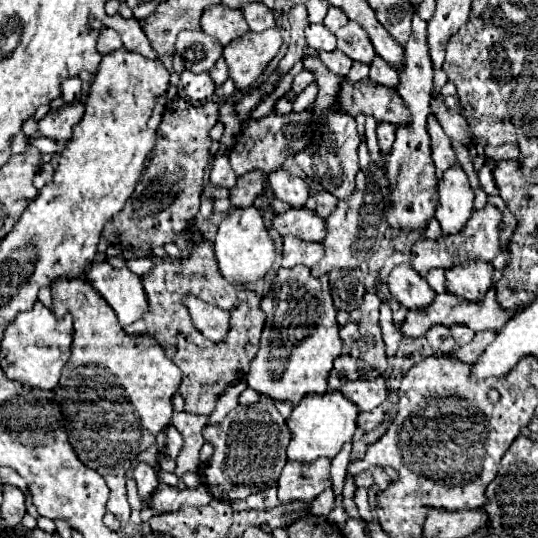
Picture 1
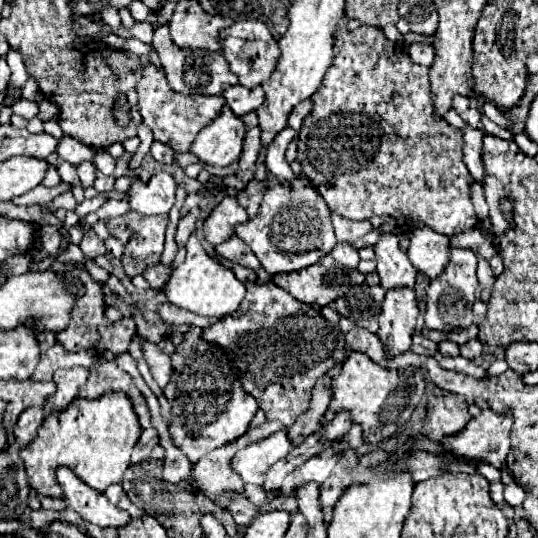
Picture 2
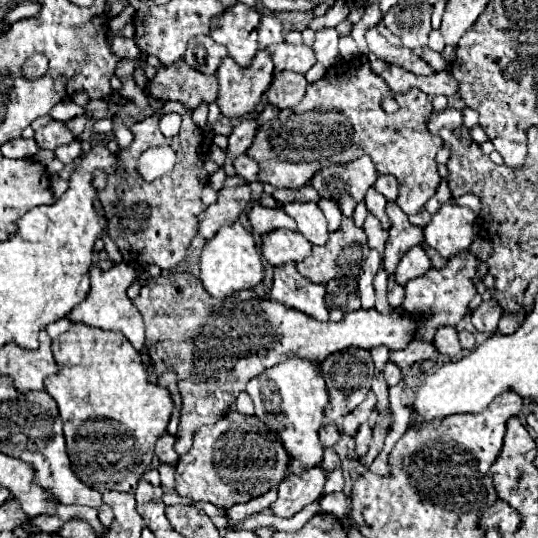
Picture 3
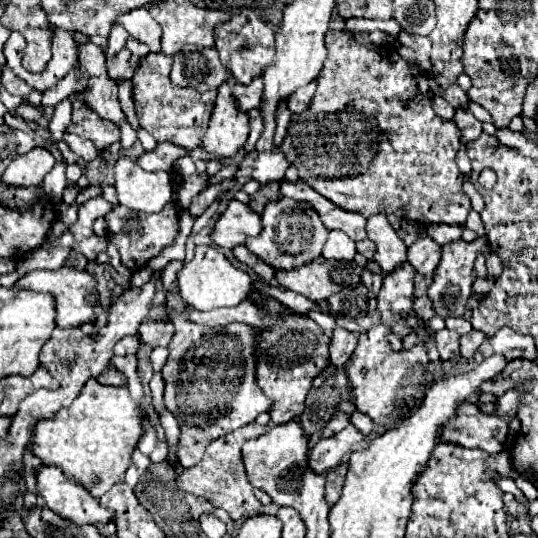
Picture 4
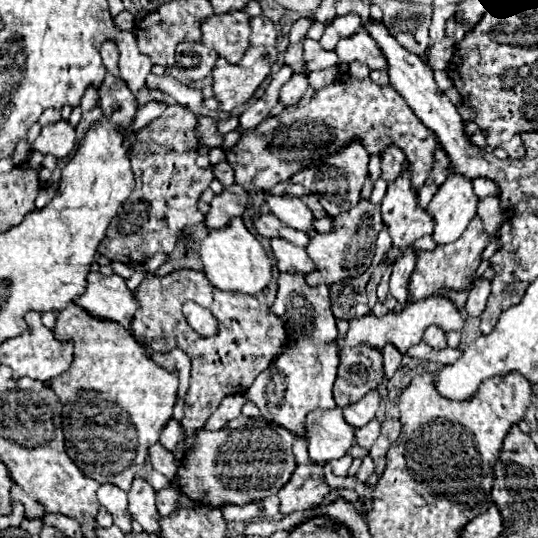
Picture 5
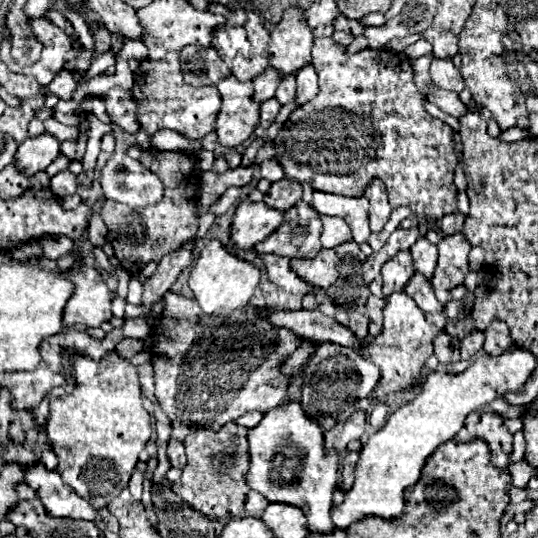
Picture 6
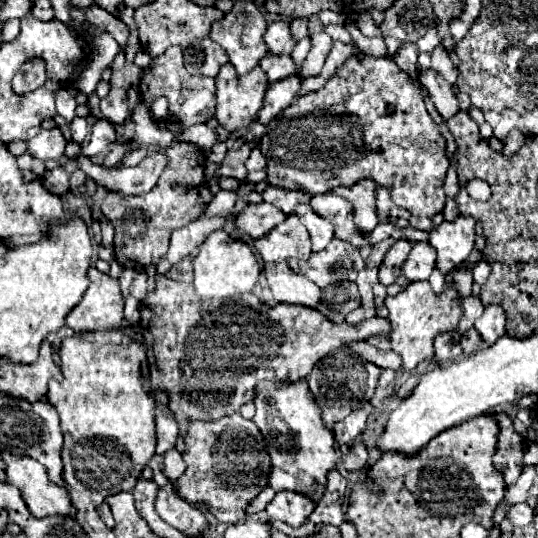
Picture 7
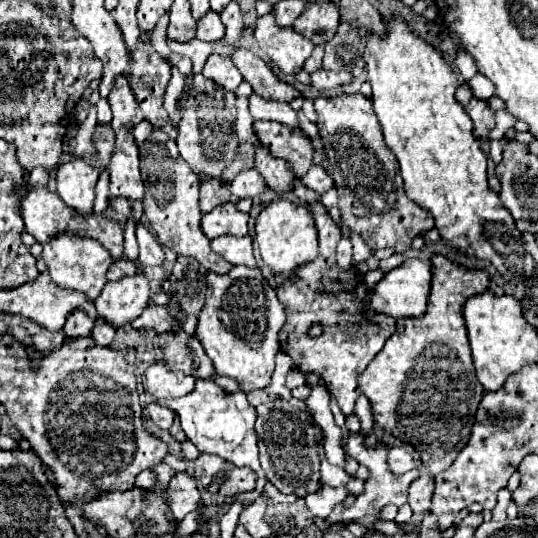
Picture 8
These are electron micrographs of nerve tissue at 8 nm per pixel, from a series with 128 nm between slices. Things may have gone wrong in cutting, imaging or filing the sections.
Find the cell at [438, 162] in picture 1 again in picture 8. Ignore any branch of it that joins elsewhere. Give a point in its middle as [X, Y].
[103, 112]

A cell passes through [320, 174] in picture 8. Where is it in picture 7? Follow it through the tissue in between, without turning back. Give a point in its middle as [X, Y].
[257, 162]

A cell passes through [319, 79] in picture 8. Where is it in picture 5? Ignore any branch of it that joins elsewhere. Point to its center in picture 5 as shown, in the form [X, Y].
[192, 98]

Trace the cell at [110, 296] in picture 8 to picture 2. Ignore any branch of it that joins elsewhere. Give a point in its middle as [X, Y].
[429, 251]

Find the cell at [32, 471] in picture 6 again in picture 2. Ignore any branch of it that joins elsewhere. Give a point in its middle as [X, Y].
[94, 507]

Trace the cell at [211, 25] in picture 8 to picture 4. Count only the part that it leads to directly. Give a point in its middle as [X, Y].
[249, 97]

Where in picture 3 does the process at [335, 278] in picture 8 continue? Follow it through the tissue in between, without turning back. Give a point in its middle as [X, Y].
[216, 345]

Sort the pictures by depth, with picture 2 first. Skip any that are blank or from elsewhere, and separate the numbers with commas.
2, 4, 6, 7, 3, 5, 1, 8

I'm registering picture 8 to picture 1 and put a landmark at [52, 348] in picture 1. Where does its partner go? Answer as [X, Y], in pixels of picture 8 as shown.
[485, 348]

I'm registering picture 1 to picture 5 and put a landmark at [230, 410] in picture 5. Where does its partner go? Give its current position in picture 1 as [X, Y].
[227, 404]

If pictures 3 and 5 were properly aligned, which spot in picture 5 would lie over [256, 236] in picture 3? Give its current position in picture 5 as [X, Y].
[253, 241]

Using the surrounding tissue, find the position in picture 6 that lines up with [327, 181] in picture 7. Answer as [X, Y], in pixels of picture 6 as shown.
[335, 177]

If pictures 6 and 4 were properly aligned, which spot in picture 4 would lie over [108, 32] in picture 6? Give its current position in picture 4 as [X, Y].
[111, 31]

